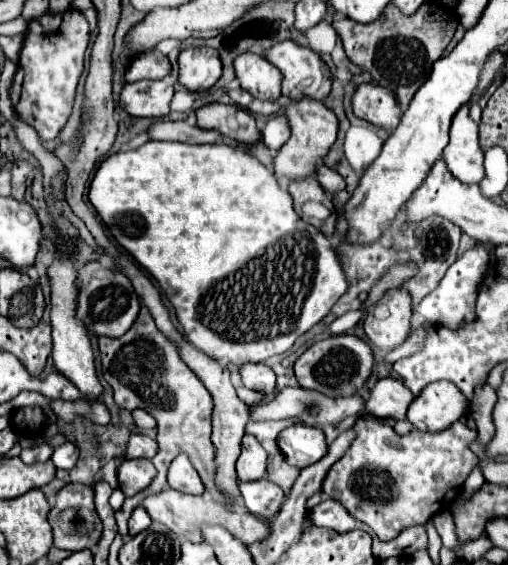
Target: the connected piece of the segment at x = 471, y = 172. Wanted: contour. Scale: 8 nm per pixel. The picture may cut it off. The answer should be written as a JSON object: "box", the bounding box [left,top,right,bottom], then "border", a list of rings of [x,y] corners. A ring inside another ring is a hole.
{"box":[443,105,483,183],"border":[[[469,105],[459,107],[453,115],[443,159],[463,183],[479,183],[483,179],[483,151],[477,143],[477,123],[469,115]]]}

